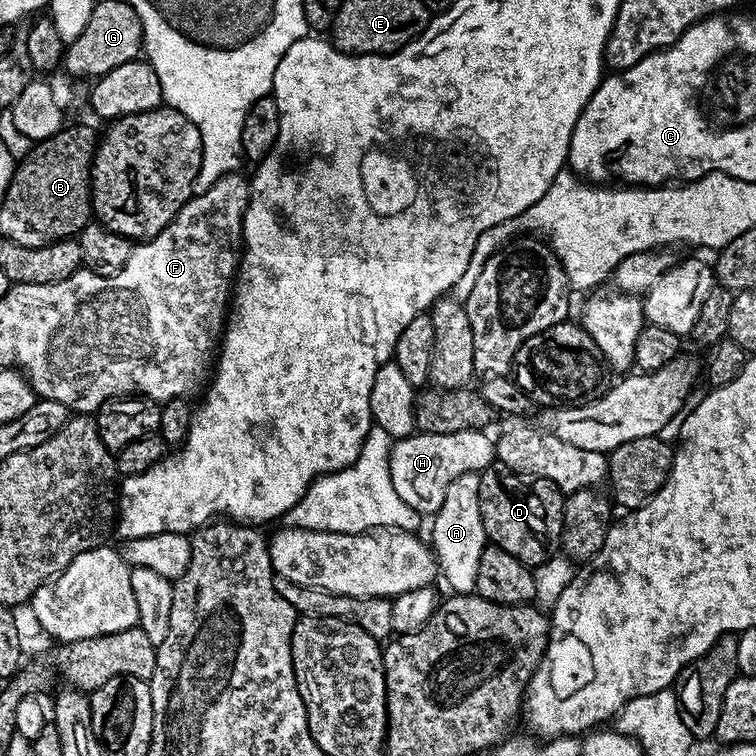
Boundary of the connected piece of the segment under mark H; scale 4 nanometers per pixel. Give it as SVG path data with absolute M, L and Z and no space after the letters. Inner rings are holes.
M462 430L458 434L430 434L422 432L401 436L390 450L390 482L398 490L398 498L416 512L434 514L446 498L446 490L454 478L462 474L481 473L494 460L494 440L487 431Z

